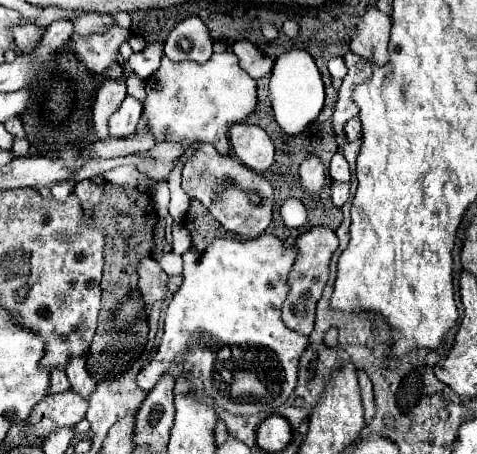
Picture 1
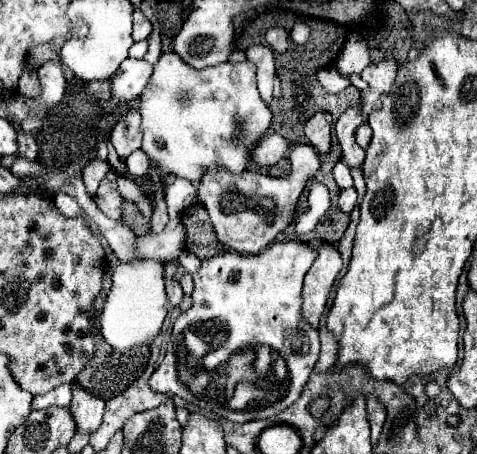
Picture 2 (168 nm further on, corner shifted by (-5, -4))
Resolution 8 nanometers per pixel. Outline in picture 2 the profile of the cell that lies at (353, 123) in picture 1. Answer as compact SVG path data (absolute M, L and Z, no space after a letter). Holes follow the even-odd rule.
M362 124L356 128L356 142L362 146L362 148L368 148L372 138L372 130L368 124Z

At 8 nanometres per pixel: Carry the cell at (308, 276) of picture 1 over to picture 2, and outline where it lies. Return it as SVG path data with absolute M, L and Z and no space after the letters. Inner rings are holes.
M324 244L318 250L316 262L312 264L310 272L304 278L304 290L302 290L302 300L304 300L302 312L312 328L318 328L330 288L340 270L342 270L340 252L332 244Z

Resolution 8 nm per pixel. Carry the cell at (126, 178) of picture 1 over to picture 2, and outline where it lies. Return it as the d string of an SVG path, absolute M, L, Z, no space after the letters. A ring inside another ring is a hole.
M176 178L172 184L164 184L164 198L168 204L168 214L172 216L174 222L180 222L180 212L184 210L184 200L194 196L196 188L182 178Z

